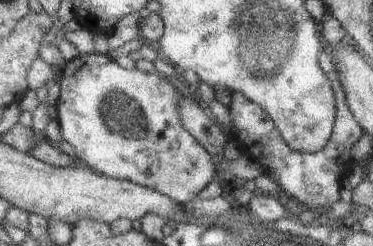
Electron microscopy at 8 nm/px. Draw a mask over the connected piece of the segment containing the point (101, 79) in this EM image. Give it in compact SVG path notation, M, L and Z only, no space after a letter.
M78 54L77 57L67 62L67 67L62 71L59 86L61 87L61 92L59 93L56 109L62 138L73 147L79 162L94 169L97 173L112 177L113 179L132 181L137 185L157 190L160 194L170 197L179 205L194 201L196 196L198 196L212 180L221 180L216 162L217 159L212 156L212 154L203 147L203 144L200 144L200 141L196 140L196 137L192 136L192 133L184 126L180 112L181 94L174 88L174 84L170 84L170 80L167 80L163 73L158 71L146 73L142 72L142 70L138 70L136 67L127 70L126 68L122 68L120 64L117 64L114 59L107 54Z

